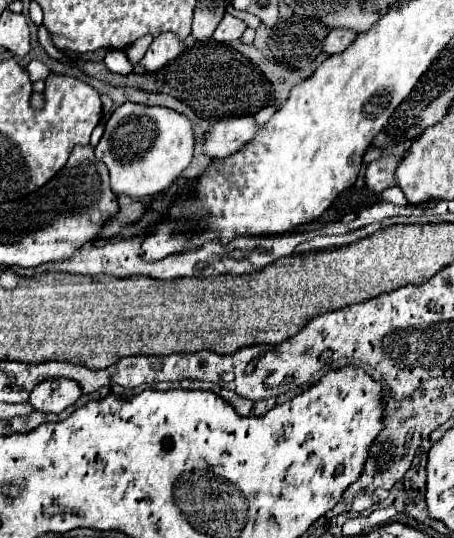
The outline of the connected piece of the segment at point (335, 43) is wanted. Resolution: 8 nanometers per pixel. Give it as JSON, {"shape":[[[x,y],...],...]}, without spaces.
{"shape":[[[332,29],[330,35],[326,37],[326,41],[322,43],[322,49],[328,55],[334,53],[342,53],[344,49],[348,49],[352,45],[352,41],[358,37],[358,33],[354,33],[352,29]]]}

